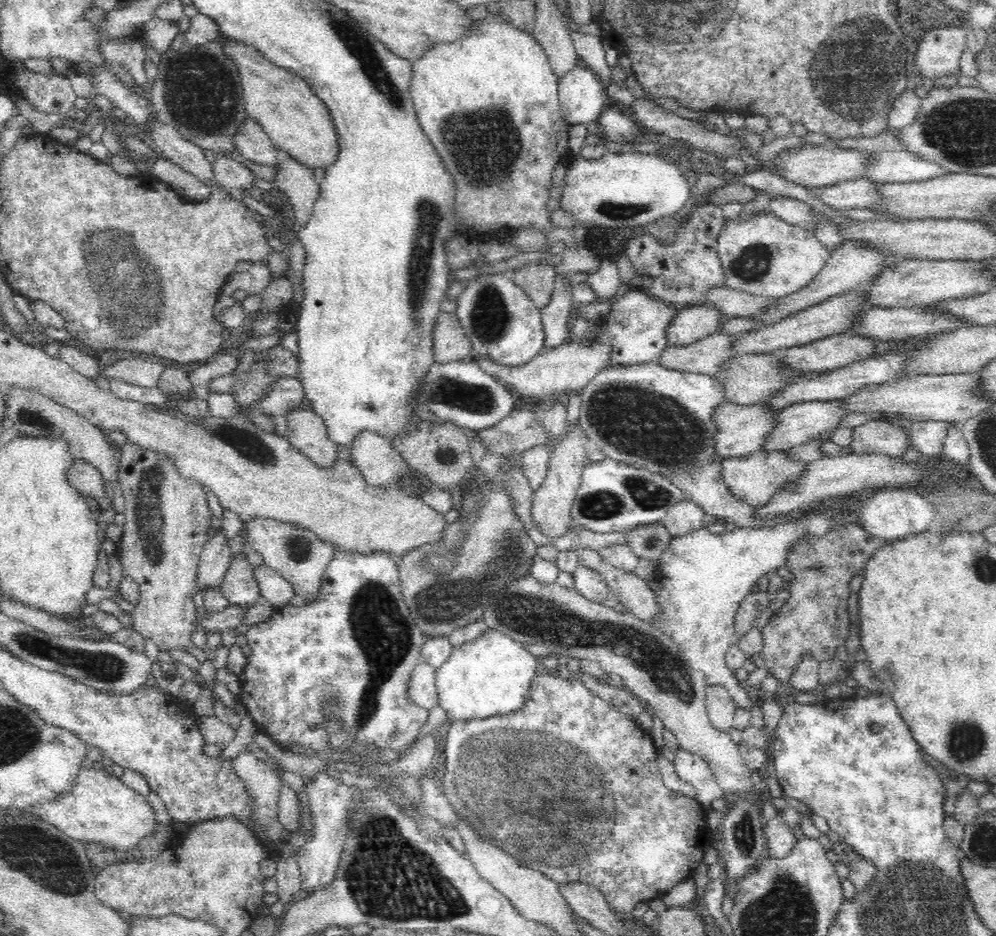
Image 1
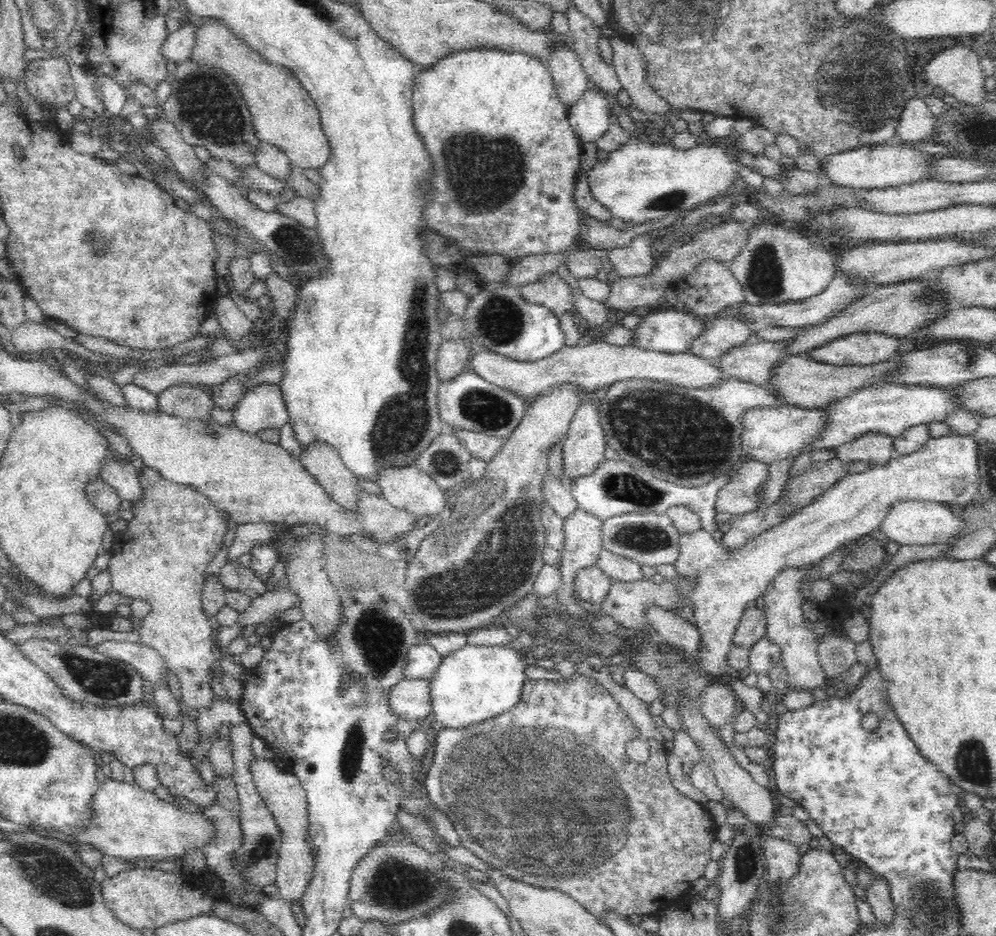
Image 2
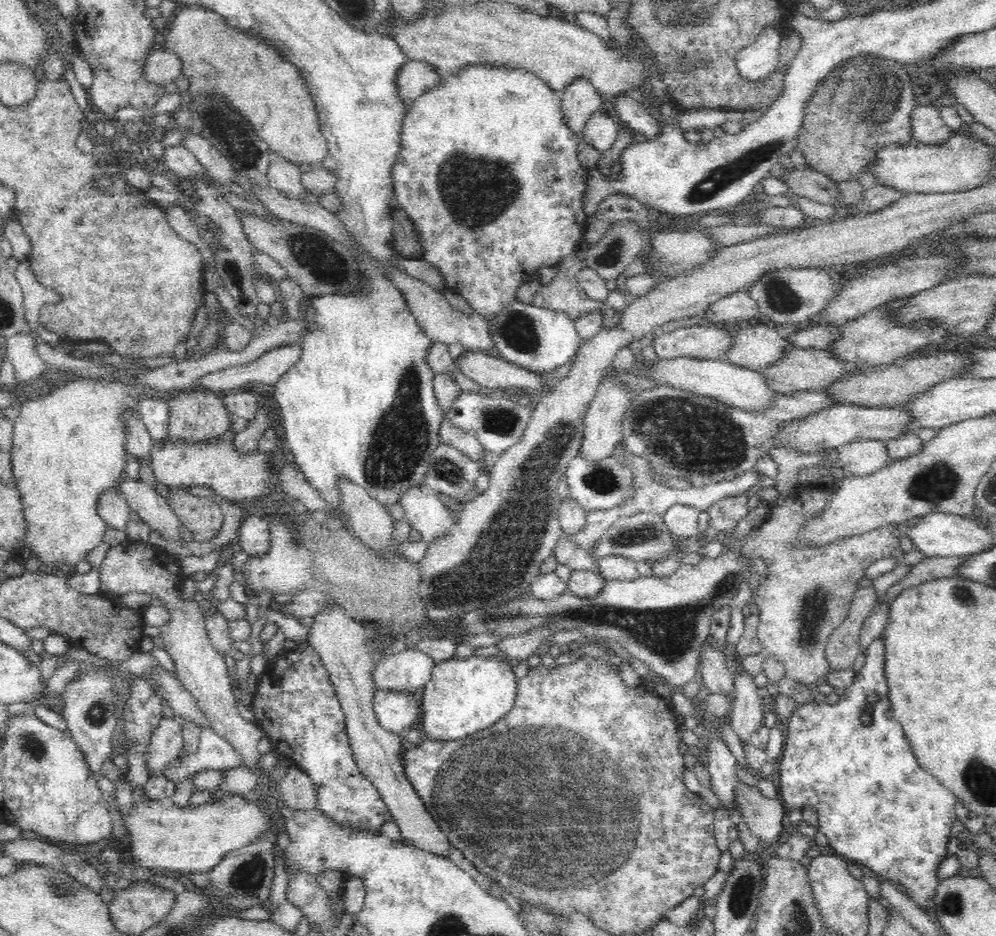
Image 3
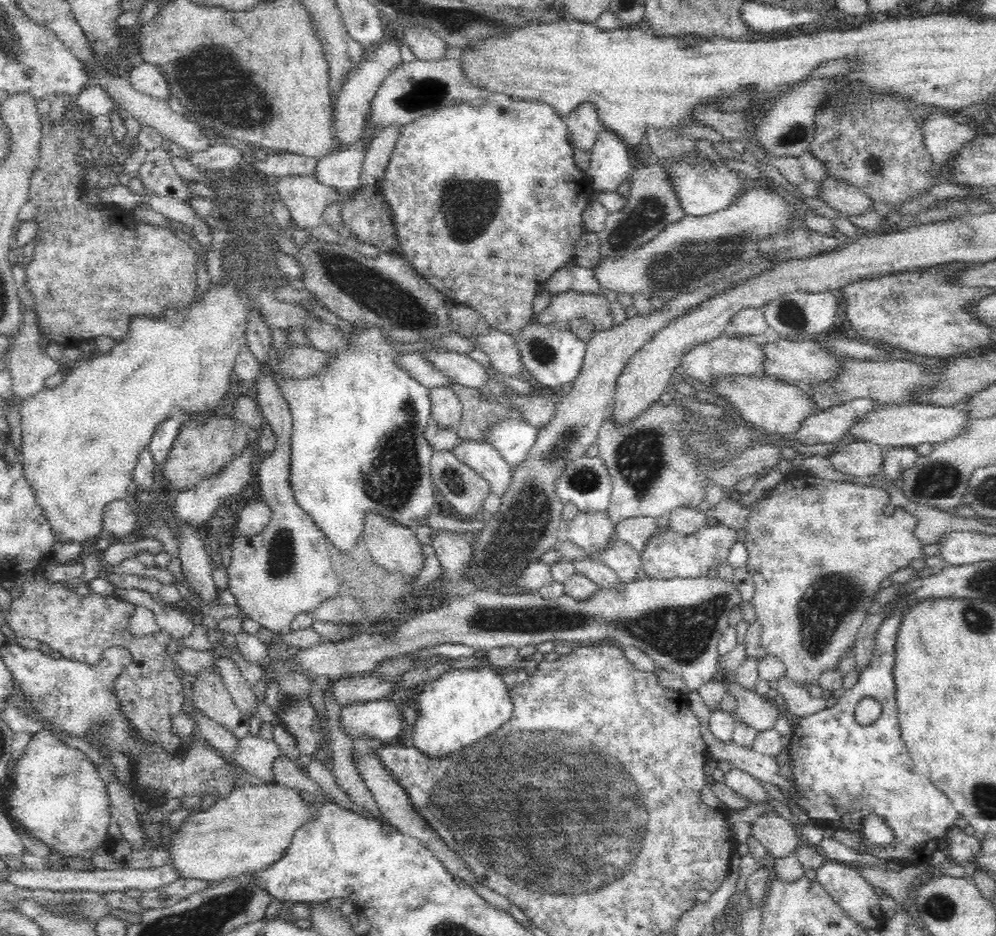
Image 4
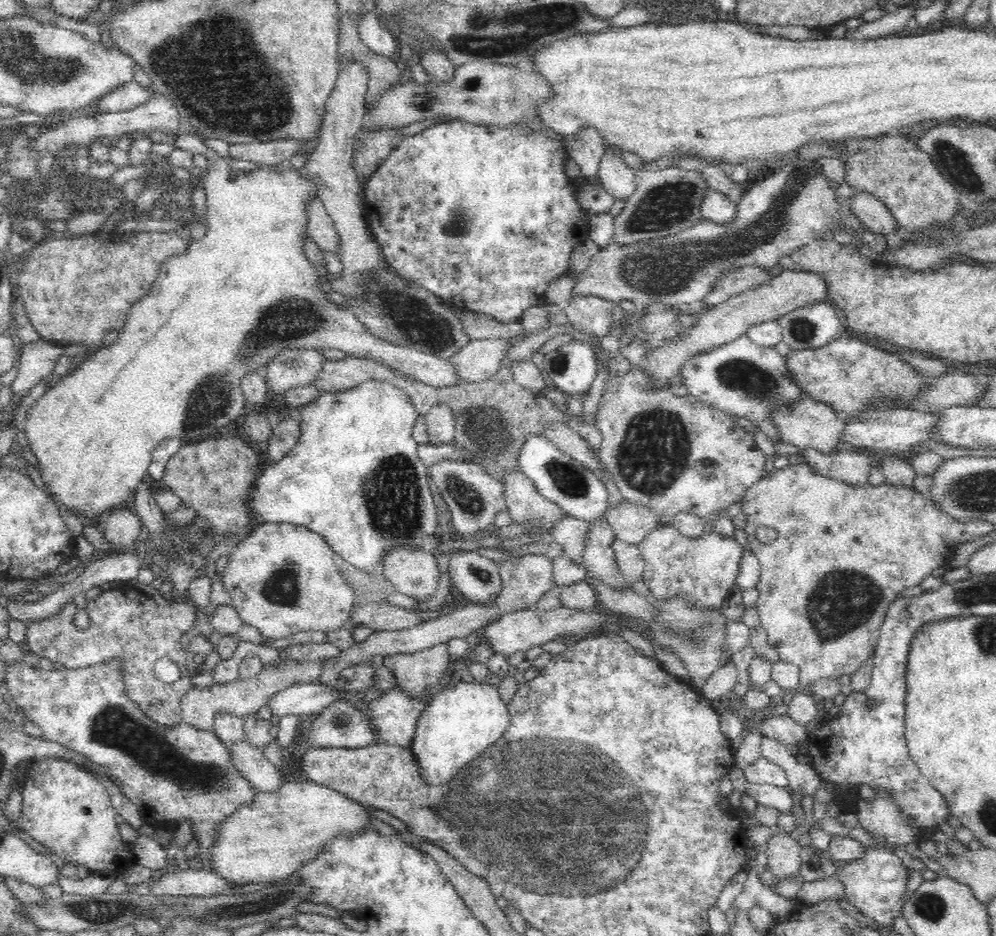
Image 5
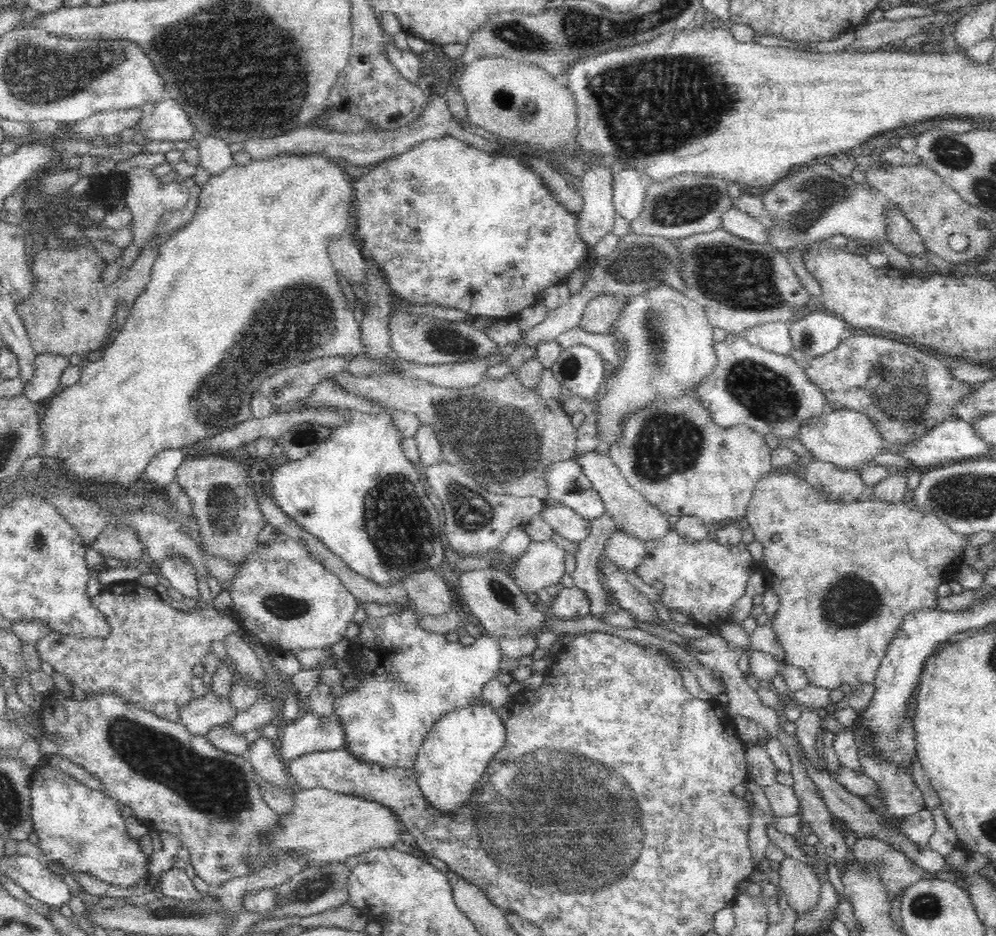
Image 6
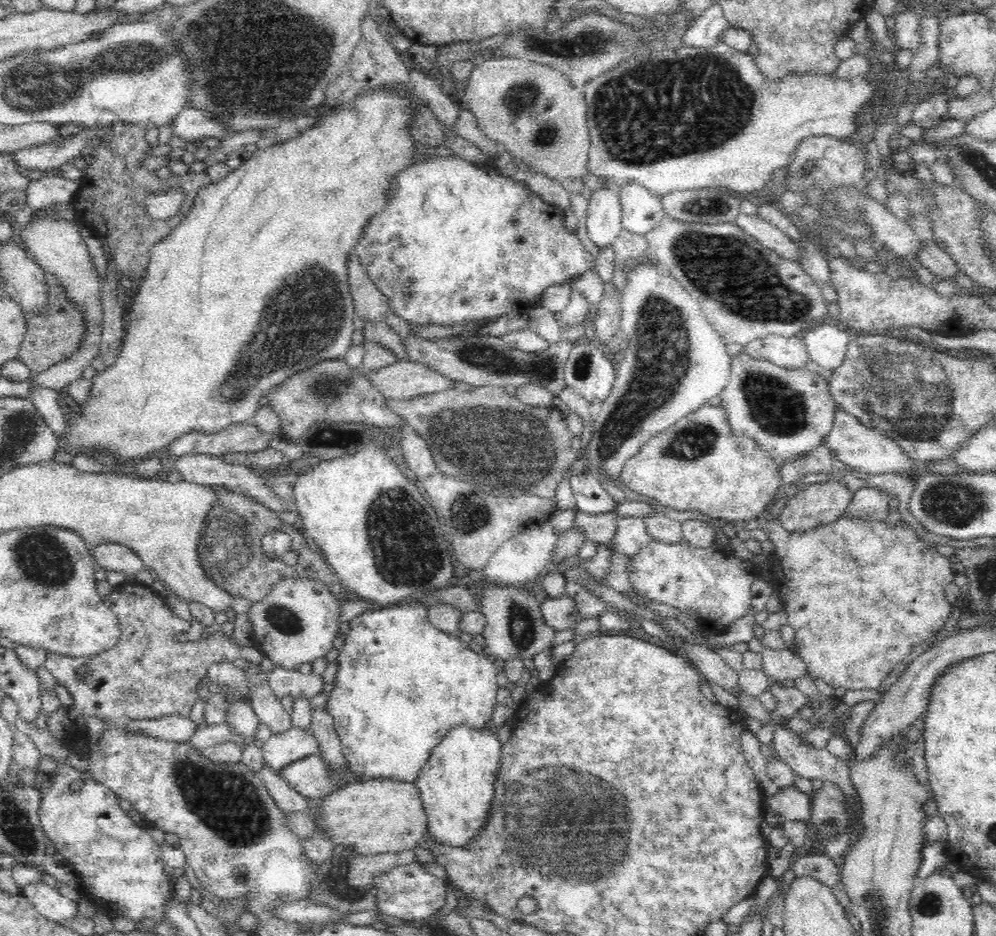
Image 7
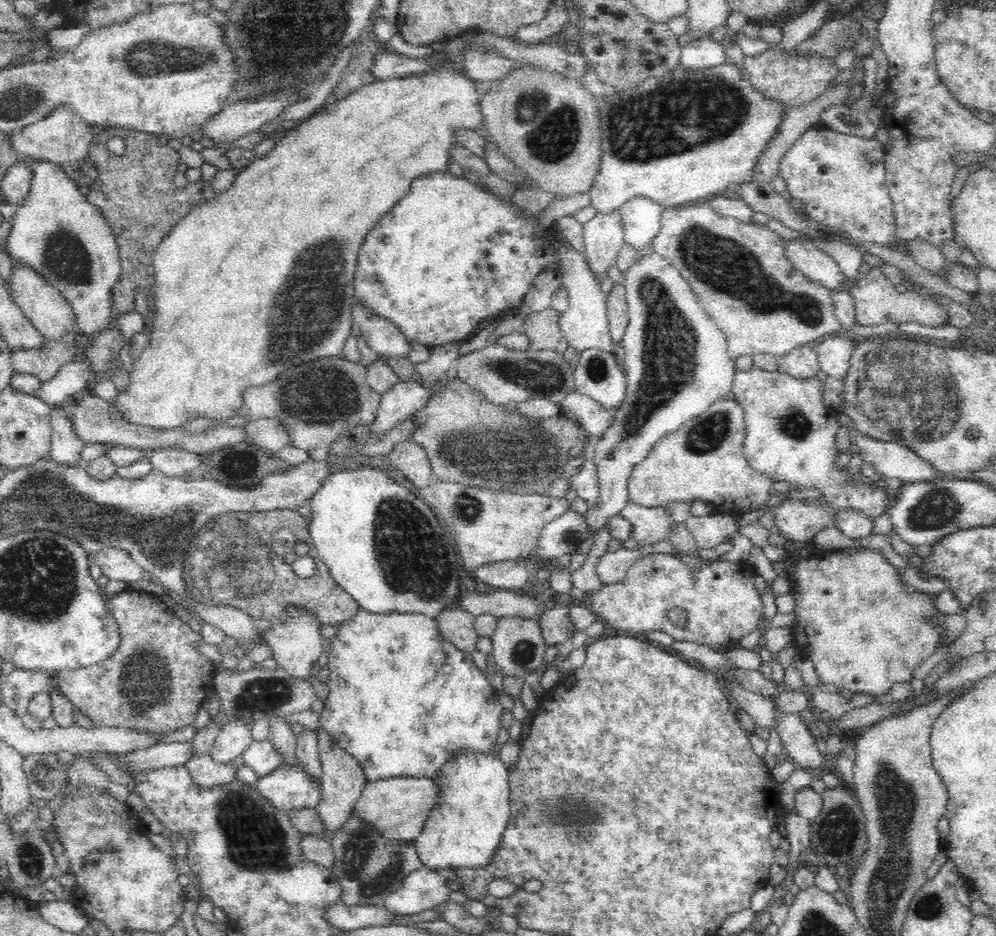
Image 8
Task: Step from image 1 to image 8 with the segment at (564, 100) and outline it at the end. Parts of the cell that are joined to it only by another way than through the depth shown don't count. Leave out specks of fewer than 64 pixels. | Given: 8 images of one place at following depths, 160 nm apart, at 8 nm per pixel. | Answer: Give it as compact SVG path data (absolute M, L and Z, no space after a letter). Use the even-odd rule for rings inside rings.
M642 196L626 202L619 209L625 242L640 250L649 248L660 230L664 209L661 204Z

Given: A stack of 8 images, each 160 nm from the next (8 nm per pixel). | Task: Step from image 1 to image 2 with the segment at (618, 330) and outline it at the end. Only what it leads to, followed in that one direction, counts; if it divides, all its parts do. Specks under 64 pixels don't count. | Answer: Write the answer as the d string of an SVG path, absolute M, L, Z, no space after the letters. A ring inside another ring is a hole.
M653 307L647 316L641 318L642 322L633 330L633 346L648 351L670 354L688 352L691 345L707 330L704 319L693 316L687 310L678 312L674 307Z

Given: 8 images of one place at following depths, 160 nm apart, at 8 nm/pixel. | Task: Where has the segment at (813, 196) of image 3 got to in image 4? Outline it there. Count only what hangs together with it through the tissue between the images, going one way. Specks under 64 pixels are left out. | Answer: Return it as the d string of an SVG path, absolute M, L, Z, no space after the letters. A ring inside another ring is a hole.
M826 176L821 184L820 200L827 202L843 216L862 216L873 209L872 199L852 183Z

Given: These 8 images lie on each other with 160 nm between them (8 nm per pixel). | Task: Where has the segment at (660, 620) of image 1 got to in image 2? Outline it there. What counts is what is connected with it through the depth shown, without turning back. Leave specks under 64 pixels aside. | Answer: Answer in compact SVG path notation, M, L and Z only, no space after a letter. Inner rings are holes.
M972 435L932 438L914 454L896 455L884 465L866 472L848 473L810 505L792 512L785 521L762 532L758 538L748 540L740 550L725 550L712 533L704 529L680 535L680 556L674 564L675 569L678 576L697 584L687 601L700 633L700 648L695 659L697 668L709 672L708 676L715 677L715 682L729 680L728 675L733 673L727 656L739 620L748 602L762 596L780 571L807 569L840 546L879 530L896 502L967 504L979 482L978 456L979 447Z

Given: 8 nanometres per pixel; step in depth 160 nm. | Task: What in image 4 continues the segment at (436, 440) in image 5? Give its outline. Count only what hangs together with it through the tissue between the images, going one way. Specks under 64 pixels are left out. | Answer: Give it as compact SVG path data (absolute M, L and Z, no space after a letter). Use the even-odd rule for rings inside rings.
M446 387L429 389L432 422L442 428L457 428L460 424L463 406L458 395Z

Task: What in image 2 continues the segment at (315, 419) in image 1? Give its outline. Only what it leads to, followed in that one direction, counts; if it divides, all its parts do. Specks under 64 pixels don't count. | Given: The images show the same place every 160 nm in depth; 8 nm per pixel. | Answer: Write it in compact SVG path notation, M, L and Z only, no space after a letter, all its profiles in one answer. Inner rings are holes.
M326 443L302 448L301 465L317 480L334 502L354 512L362 486L357 476L343 463L336 449Z

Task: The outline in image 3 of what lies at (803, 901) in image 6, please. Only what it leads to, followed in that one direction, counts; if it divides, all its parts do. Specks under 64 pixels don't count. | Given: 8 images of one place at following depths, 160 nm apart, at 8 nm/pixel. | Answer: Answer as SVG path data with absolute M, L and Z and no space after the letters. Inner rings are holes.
M738 784L735 789L736 805L740 808L742 823L747 824L760 841L774 844L782 837L786 812L782 802L762 796L758 786Z

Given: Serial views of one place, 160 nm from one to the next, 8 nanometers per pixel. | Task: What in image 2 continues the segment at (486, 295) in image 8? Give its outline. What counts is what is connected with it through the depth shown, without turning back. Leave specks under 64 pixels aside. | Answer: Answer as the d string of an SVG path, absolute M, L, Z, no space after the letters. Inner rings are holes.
M474 48L452 52L440 58L432 68L426 68L415 77L413 90L413 123L417 133L428 149L429 158L433 162L433 175L427 180L427 201L423 206L423 221L428 229L440 236L455 242L463 256L484 256L500 254L516 259L530 254L556 254L564 252L574 244L580 232L580 210L574 201L576 183L574 178L580 170L580 154L582 142L570 126L568 110L560 101L560 96L553 83L553 76L548 64L542 58L534 58L521 52L504 52L495 48Z

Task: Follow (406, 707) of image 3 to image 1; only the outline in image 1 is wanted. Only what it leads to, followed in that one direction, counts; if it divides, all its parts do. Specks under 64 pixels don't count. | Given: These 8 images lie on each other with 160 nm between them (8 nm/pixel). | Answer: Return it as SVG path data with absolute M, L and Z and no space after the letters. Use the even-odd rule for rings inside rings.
M419 662L408 683L408 698L420 708L434 708L439 705L436 686L436 668L427 662Z

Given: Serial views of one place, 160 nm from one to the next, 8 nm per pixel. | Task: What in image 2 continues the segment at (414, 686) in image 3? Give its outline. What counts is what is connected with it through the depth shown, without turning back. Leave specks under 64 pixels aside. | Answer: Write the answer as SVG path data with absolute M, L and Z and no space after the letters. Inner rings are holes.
M416 644L407 654L406 666L403 668L404 679L421 678L431 680L443 656L429 644Z

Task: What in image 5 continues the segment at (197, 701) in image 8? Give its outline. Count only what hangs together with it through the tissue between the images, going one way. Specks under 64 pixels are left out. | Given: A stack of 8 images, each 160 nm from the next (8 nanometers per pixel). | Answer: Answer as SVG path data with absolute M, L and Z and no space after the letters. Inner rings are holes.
M124 586L116 590L97 591L89 596L87 602L87 614L90 618L87 628L80 629L74 624L78 608L73 602L68 602L58 614L52 614L50 618L38 622L30 622L26 626L26 642L32 652L36 652L42 658L48 658L53 663L60 662L65 668L88 668L94 664L108 662L110 658L121 658L127 695L152 721L172 726L182 722L181 698L194 688L191 674L193 665L188 650L182 646L182 636L194 628L197 609L198 606L194 602L183 599L171 599L169 605L162 606L143 591L133 587ZM162 658L172 660L179 666L181 676L176 682L165 683L156 677L153 666Z

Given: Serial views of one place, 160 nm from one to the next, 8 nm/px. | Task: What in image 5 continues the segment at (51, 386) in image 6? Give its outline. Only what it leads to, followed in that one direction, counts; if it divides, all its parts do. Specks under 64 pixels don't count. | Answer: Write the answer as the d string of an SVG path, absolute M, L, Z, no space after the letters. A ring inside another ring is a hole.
M45 339L22 344L18 358L19 372L11 385L15 404L27 396L32 388L42 384L50 385L56 381L53 373L57 359L63 356L64 349L62 346L54 346L51 341Z

